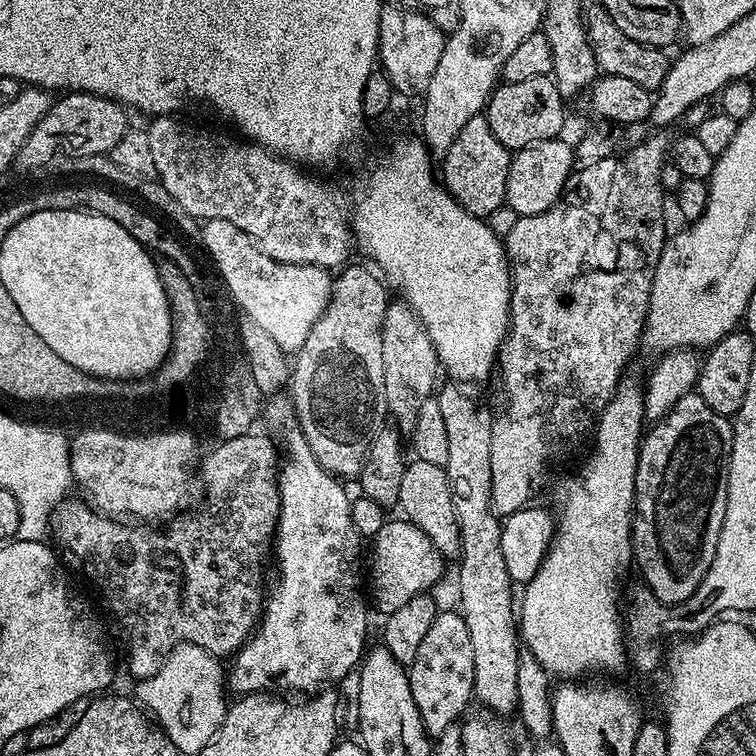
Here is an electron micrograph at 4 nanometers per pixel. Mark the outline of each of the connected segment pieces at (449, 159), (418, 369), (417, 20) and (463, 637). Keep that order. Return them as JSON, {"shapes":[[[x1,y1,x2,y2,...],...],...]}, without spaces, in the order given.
{"shapes":[[[487,115,475,116,458,130,458,138,450,142,450,150,442,158,442,183,467,212,486,218,506,202,506,178,512,158,513,153,494,138]],[[403,302,389,303,384,315,382,326,382,378,384,379,384,406,389,417,392,416,395,427,401,433,412,434,416,431,416,419,420,416,422,402,426,402,437,387,436,372,438,373,438,361,436,351,430,342,430,336,422,326,422,322,413,314,411,308]],[[411,7,388,8,380,10,380,46,378,49,379,67,390,78,393,89,404,96,419,97,430,86,434,70,442,58,446,33,430,18]],[[437,611,434,622,430,622,430,630,426,630,422,637,422,646,418,646,414,662,407,665,406,671,410,694,414,694,414,706,418,706,422,726,428,731,429,737,440,736,446,726,457,723,469,711,468,703,474,700,474,646,470,646,470,630,466,630,466,622,459,611]]]}

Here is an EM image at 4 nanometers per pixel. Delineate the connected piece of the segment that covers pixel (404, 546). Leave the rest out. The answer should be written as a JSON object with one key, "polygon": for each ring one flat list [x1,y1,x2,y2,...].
{"polygon":[[389,519,372,537,372,558,370,560,370,590,368,600,371,609,382,616,394,613,399,607,410,602,434,585,442,576,444,558,437,551,422,530,407,519]]}

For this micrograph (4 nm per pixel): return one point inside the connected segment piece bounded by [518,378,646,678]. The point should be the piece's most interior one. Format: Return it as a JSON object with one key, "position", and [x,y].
{"position":[568,619]}

